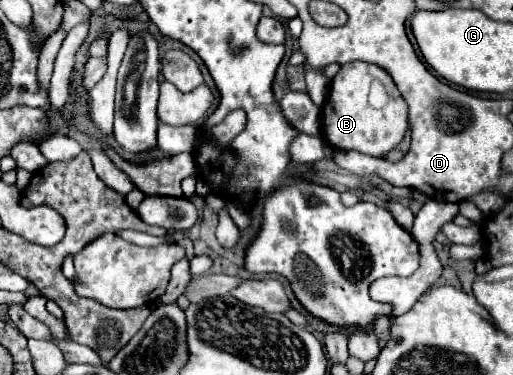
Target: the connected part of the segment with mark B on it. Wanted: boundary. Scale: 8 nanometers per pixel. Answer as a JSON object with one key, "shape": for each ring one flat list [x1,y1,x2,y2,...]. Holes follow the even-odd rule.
{"shape":[[350,62,340,68,340,72,332,78,330,84,330,98,322,106,322,132,328,144,338,150,356,150,368,156,382,158,394,146,398,146,408,130,406,120,406,102,398,92,392,76,382,70,380,66,366,64,366,62],[372,78,378,78,388,92,388,104,382,108,374,108,368,102,368,88]]}

